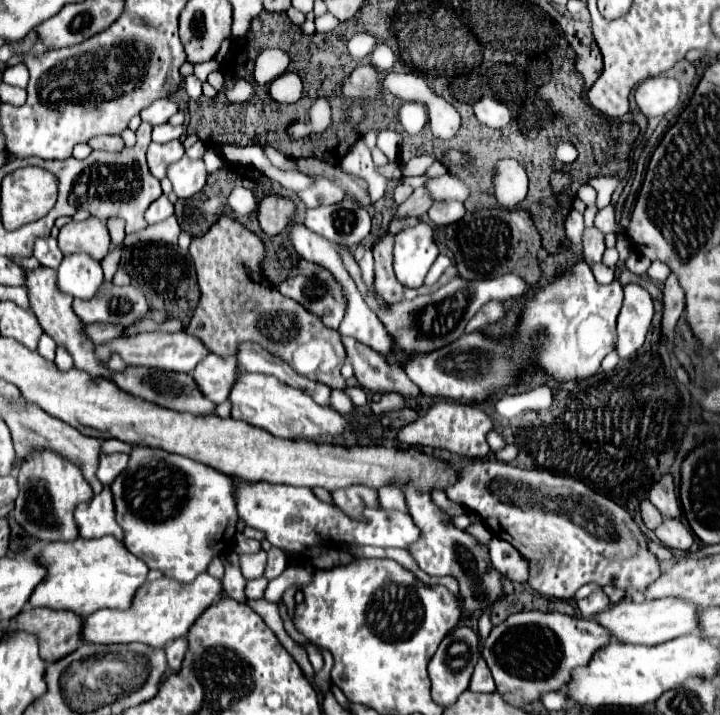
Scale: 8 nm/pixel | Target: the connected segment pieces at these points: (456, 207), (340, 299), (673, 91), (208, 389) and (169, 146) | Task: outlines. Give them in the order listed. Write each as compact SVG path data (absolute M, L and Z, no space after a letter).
M437 201L428 211L428 217L436 227L450 225L465 215L465 205L457 201Z
M299 259L299 263L295 267L289 269L289 275L287 279L277 287L285 297L291 297L295 299L299 305L303 305L309 313L317 315L325 327L329 329L339 329L343 317L345 317L345 311L347 311L347 299L345 299L345 293L343 293L343 287L337 283L337 279L333 277L331 271L327 271L325 267L317 265L317 263L311 263L311 261L305 261L305 259Z
M651 77L635 91L635 101L647 117L659 117L671 111L681 97L681 85L673 77Z
M209 353L201 363L197 363L193 371L193 379L199 391L211 403L223 403L227 399L229 383L233 383L233 375L237 373L237 365L233 363L233 355L219 357Z
M169 141L169 143L151 143L147 149L147 163L149 171L157 179L167 177L167 167L175 161L179 161L185 153L185 147L181 141Z

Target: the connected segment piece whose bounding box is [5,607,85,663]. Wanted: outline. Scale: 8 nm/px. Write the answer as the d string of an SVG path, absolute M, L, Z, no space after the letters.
M27 607L13 619L13 623L9 623L5 637L19 629L37 631L37 637L41 639L41 655L45 655L47 663L53 663L71 655L83 643L83 627L85 617L73 611Z

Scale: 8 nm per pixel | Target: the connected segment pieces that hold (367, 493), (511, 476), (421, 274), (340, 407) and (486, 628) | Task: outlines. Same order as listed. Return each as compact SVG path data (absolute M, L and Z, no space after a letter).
M351 485L351 487L337 489L331 493L331 497L333 497L333 503L349 515L357 515L361 507L379 507L377 491L365 485Z
M489 459L489 461L463 461L457 469L457 481L445 489L447 497L455 503L461 503L481 515L481 519L489 525L489 531L495 537L509 541L521 555L529 561L529 587L545 597L555 599L573 599L575 591L585 583L613 585L623 591L635 587L645 591L649 583L653 583L659 575L659 561L651 555L641 543L645 535L639 531L631 515L613 503L611 499L597 495L585 483L557 477L547 471L525 471L515 465Z
M421 221L395 235L395 277L405 287L421 287L429 267L439 255L439 247L433 241L433 229L429 221Z
M333 391L333 405L337 405L337 411L351 413L353 411L353 401L349 395L339 395L339 391Z
M487 613L483 615L483 617L479 618L478 621L478 635L479 635L479 651L483 651L483 647L485 647L485 639L487 639L487 635L491 633L491 629L493 629L493 625L491 625L491 621L489 621L489 617L487 617Z

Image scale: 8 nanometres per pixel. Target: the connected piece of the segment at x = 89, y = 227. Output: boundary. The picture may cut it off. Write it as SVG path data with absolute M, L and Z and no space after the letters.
M89 217L87 221L71 221L59 231L59 249L63 255L87 253L101 261L109 253L111 241L103 221Z

